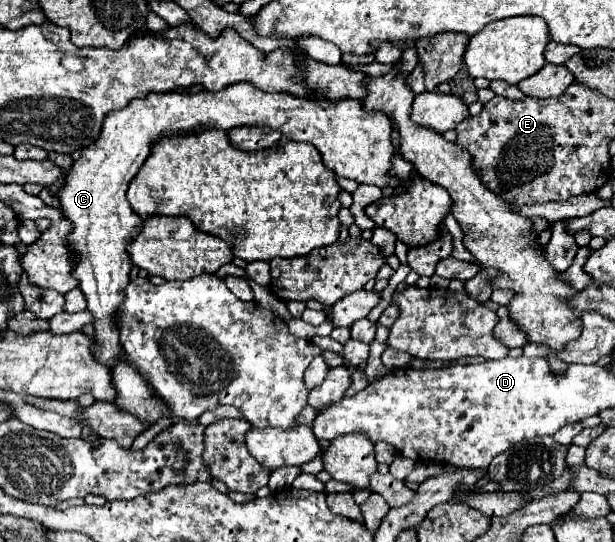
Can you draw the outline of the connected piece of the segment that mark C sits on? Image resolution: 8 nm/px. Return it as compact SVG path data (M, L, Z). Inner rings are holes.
M236 82L226 86L220 92L208 92L202 90L198 94L186 94L186 92L168 92L168 94L148 94L146 98L140 100L132 100L128 106L124 106L122 110L114 110L108 112L108 116L104 116L102 122L102 130L98 134L96 140L92 140L88 146L84 146L80 150L80 158L72 162L72 166L66 170L64 176L64 186L56 192L58 204L62 214L72 222L72 232L68 234L68 242L66 246L72 252L72 276L80 282L80 290L86 296L86 310L94 316L92 324L94 324L94 358L100 364L110 366L112 372L112 386L116 390L116 398L114 398L114 406L122 412L128 412L132 416L136 416L138 420L142 420L144 424L154 426L162 416L168 414L168 404L158 396L158 392L154 392L154 388L150 386L150 382L126 360L126 354L122 352L120 340L118 340L118 308L122 304L122 300L126 298L124 288L130 282L130 256L126 252L126 246L130 244L130 240L134 240L134 236L138 234L138 230L142 228L142 218L130 208L128 200L126 200L126 190L130 180L136 176L136 172L140 170L140 166L146 162L146 158L152 154L152 144L156 144L156 140L168 138L168 136L182 136L182 134L198 134L202 130L232 130L238 126L268 126L276 132L282 132L284 138L292 140L292 142L310 142L318 148L318 152L324 158L326 168L330 168L336 176L342 178L350 178L356 180L358 184L374 184L374 186L396 186L398 180L388 178L388 170L390 170L390 158L394 154L394 146L390 142L390 132L392 132L392 122L388 120L388 116L384 112L368 112L362 108L360 100L312 100L312 98L298 98L286 92L264 92L260 88L256 88L250 82Z

